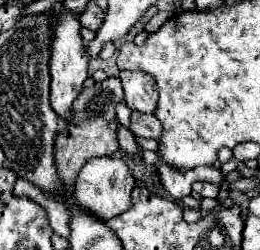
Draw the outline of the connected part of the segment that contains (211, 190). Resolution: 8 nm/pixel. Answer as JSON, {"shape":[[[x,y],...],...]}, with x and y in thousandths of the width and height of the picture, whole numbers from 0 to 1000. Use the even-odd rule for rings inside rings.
{"shape":[[[746,732],[738,740],[738,764],[746,764],[754,788],[815,788],[815,796],[838,796],[846,748],[838,740],[815,740],[815,732]]]}

